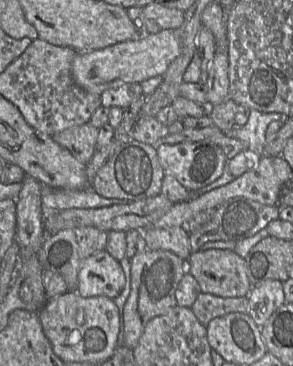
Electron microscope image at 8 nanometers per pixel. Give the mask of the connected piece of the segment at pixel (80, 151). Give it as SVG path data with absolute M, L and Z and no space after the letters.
M87 122L56 133L52 138L56 143L68 149L77 160L86 165L96 152L98 129Z

